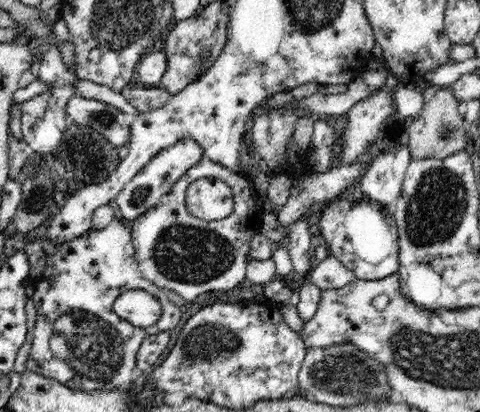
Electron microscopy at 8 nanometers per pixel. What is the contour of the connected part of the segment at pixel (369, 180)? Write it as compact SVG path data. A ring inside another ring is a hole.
M408 146L398 147L377 156L368 168L368 173L361 176L360 189L366 201L374 201L378 205L392 208L400 196L404 174L406 174L411 158Z

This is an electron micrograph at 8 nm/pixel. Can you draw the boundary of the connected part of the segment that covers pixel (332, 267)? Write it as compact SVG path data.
M330 254L324 260L317 262L307 275L307 281L322 290L340 288L352 283L355 279L354 272L348 270L343 262Z

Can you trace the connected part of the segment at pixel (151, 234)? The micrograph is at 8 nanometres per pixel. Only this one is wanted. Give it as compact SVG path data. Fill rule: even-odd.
M206 156L172 186L160 202L130 222L135 259L144 278L160 288L174 290L193 301L204 292L237 290L246 283L250 238L261 232L261 214L257 190L250 180L230 171ZM200 178L222 179L233 194L234 208L230 215L217 221L200 220L186 209L186 190Z

